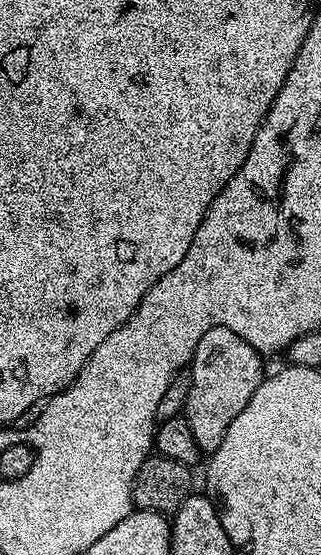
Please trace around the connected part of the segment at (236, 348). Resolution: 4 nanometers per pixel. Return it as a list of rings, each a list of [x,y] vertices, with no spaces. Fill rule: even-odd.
[[[210,328],[201,334],[201,342],[197,342],[189,365],[191,389],[185,409],[200,453],[215,452],[229,430],[229,422],[233,422],[233,418],[237,418],[237,414],[249,406],[249,398],[253,398],[257,386],[261,386],[265,378],[263,359],[256,348],[233,334],[233,330]]]

